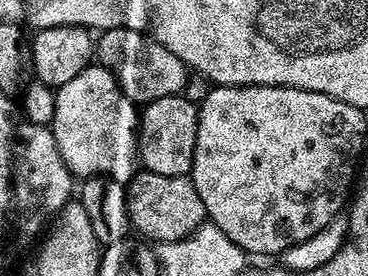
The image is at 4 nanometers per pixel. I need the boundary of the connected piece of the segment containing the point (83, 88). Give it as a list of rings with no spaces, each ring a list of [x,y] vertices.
[[[92,64],[68,80],[68,84],[57,87],[56,90],[56,116],[52,123],[56,148],[60,148],[60,156],[64,164],[70,169],[75,179],[88,178],[114,178],[117,182],[126,184],[134,177],[140,166],[138,156],[138,120],[139,107],[118,86],[118,82],[112,76],[110,70],[106,70],[101,64]]]

